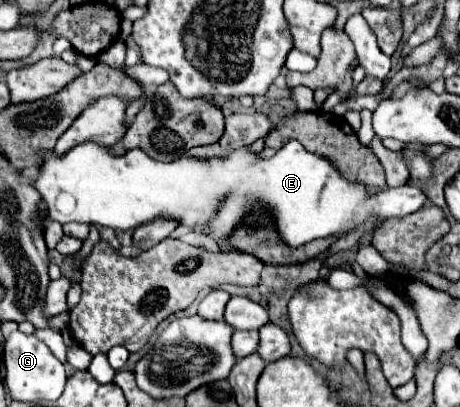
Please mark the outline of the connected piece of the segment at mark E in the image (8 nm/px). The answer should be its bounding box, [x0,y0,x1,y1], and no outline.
[34,141,428,247]

